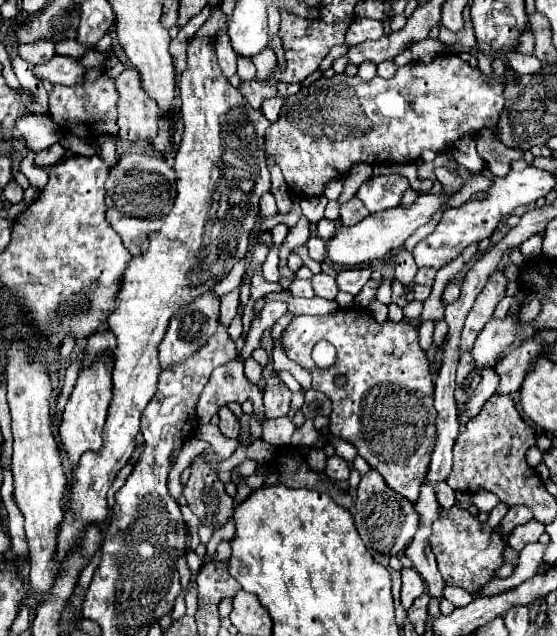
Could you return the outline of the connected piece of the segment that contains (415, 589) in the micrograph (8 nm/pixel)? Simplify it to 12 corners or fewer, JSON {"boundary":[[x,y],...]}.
{"boundary":[[416,572],[402,574],[402,606],[424,594]]}

